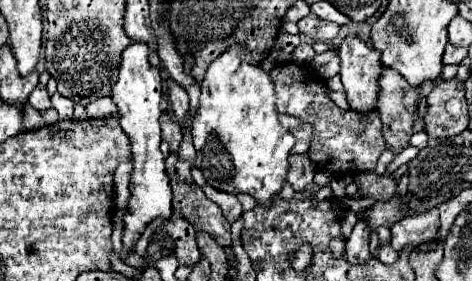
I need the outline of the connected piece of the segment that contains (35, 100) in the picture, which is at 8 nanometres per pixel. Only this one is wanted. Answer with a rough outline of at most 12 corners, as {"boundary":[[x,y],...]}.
{"boundary":[[46,88],[32,91],[27,103],[39,111],[51,108]]}

